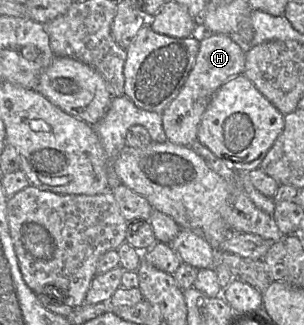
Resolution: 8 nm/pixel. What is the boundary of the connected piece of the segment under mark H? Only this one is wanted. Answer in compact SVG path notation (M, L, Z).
M211 34L199 40L196 61L177 97L162 112L163 129L168 141L190 146L198 140L198 129L212 97L230 78L243 74L245 52L228 35Z

